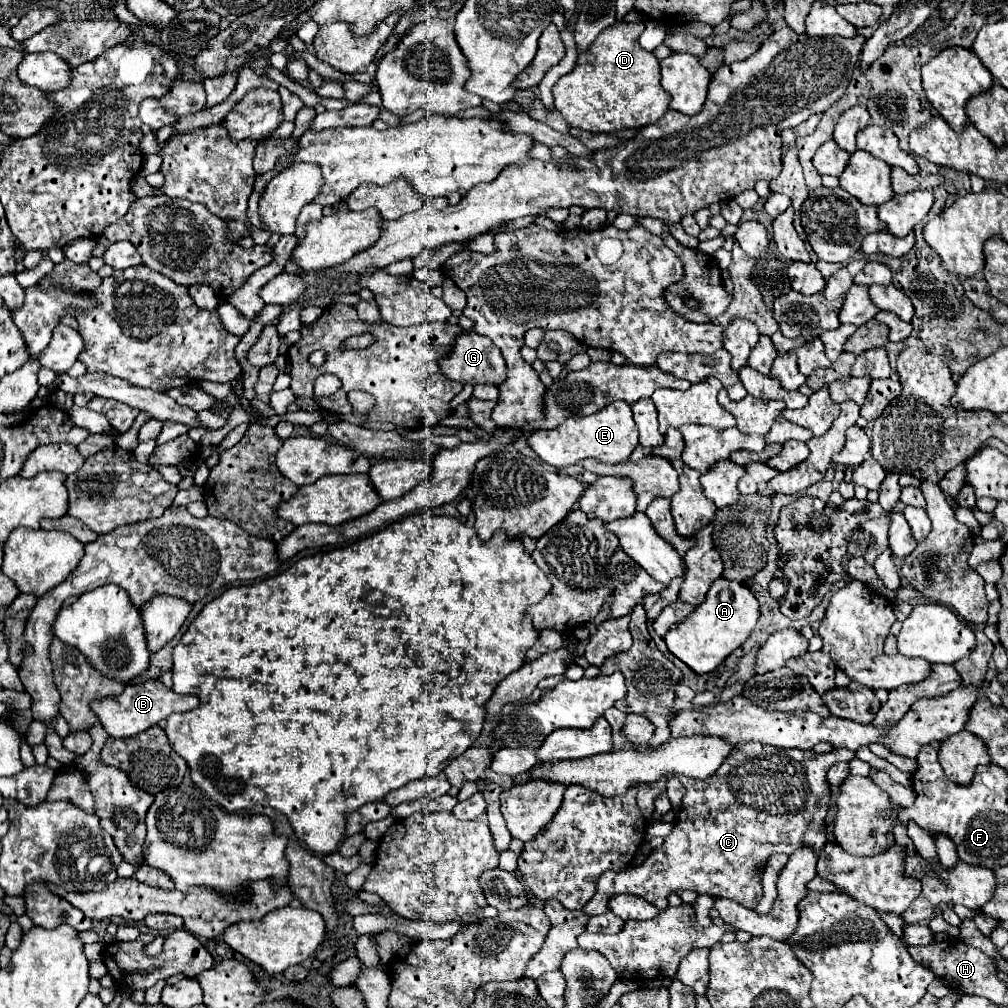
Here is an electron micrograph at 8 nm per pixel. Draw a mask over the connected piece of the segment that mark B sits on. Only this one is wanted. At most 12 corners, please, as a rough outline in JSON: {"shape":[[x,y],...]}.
{"shape":[[160,678],[92,702],[112,738],[128,738],[198,706]]}

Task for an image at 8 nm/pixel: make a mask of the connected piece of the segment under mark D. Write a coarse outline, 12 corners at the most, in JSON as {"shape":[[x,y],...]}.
{"shape":[[614,22],[554,84],[570,126],[662,118],[670,94],[642,22]]}

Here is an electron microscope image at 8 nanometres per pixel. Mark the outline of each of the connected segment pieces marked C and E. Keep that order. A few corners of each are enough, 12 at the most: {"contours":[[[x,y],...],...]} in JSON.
{"contours":[[[736,744],[672,834],[606,870],[584,912],[692,890],[754,910],[756,868],[826,844],[852,750]],[[626,402],[536,430],[550,466],[628,460],[638,428]]]}

